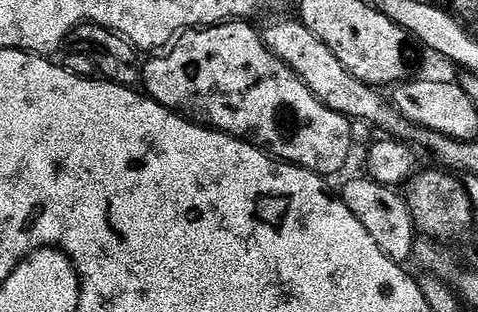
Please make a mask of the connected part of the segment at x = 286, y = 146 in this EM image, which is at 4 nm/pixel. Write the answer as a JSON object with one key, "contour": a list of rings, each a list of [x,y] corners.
{"contour":[[[242,20],[227,26],[198,28],[192,34],[194,42],[184,43],[179,50],[167,49],[166,58],[151,57],[154,59],[147,66],[145,63],[140,70],[141,85],[146,85],[145,93],[161,106],[167,106],[191,122],[254,143],[279,162],[288,162],[291,166],[299,166],[323,176],[340,173],[350,158],[351,119],[320,104],[320,100],[312,96],[310,89],[296,74],[274,57],[274,53],[262,41],[259,31],[254,31],[250,26],[253,25],[249,21]]]}

